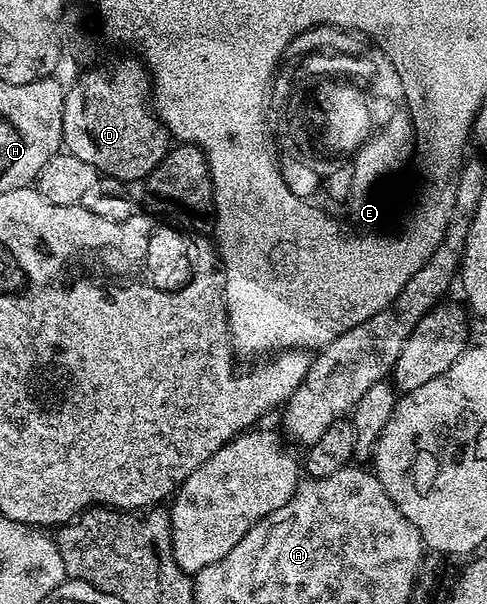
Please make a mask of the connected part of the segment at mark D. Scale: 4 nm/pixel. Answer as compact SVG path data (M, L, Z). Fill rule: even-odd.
M130 56L120 58L111 69L87 68L78 77L76 84L66 89L62 143L65 152L76 155L76 159L84 159L91 170L127 183L135 183L141 182L161 163L166 152L172 148L172 138L154 112L150 70L137 56Z

